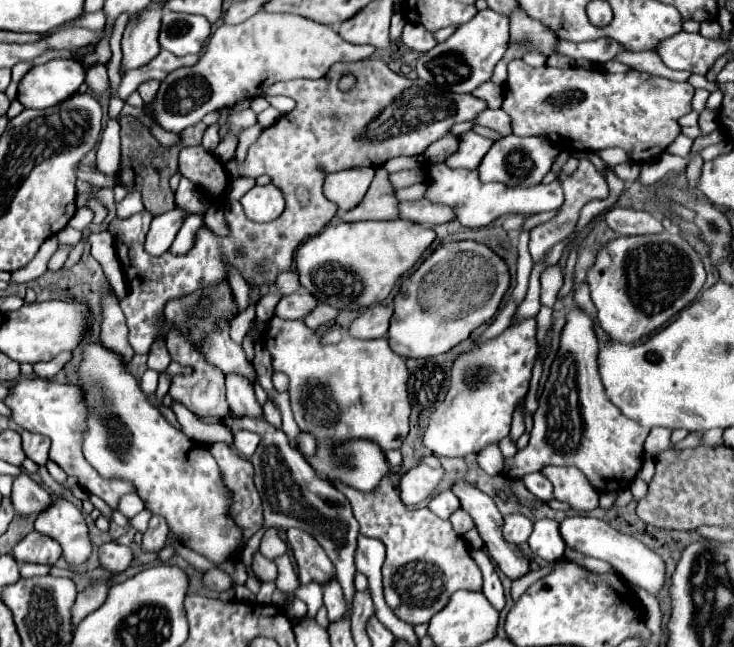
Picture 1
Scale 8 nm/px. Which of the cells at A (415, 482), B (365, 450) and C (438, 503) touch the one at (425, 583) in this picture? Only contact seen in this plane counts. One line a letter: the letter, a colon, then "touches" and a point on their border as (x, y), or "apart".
A: touches (405, 504)
B: touches (361, 490)
C: touches (434, 513)

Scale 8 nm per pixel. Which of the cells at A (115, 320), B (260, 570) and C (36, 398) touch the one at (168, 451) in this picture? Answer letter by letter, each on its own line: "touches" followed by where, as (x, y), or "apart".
A: touches (113, 352)
B: apart
C: touches (82, 449)

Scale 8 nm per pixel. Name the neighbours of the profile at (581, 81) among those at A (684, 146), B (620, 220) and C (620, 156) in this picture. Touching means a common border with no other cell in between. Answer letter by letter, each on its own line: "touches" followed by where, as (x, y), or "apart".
A: touches (673, 140)
B: apart
C: touches (616, 147)

